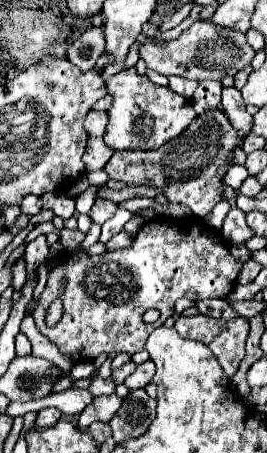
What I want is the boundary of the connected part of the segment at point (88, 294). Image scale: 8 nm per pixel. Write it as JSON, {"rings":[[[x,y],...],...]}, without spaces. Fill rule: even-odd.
{"rings":[[[190,217],[190,225],[184,219],[182,225],[178,221],[146,221],[128,249],[94,257],[84,253],[62,255],[60,263],[50,271],[46,289],[32,317],[38,331],[76,363],[96,359],[100,353],[116,355],[126,351],[132,355],[142,351],[148,335],[174,315],[174,303],[180,297],[196,301],[196,283],[198,301],[222,299],[234,289],[238,273],[240,261],[232,257],[230,243],[220,233],[212,233],[208,225],[204,233],[198,217]],[[194,275],[198,275],[198,279]],[[62,281],[66,281],[66,285],[62,285]],[[54,299],[62,299],[64,315],[60,323],[50,329],[44,323],[44,315]],[[150,307],[160,311],[156,323],[142,321],[144,311]]]}

